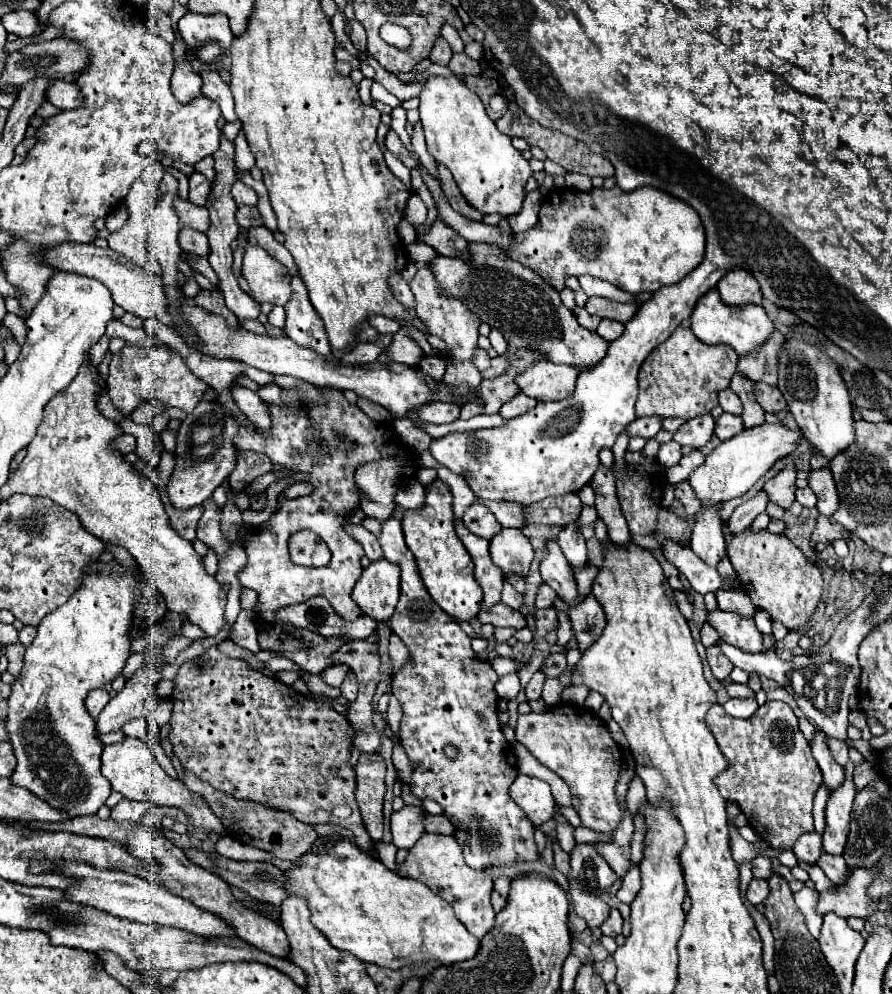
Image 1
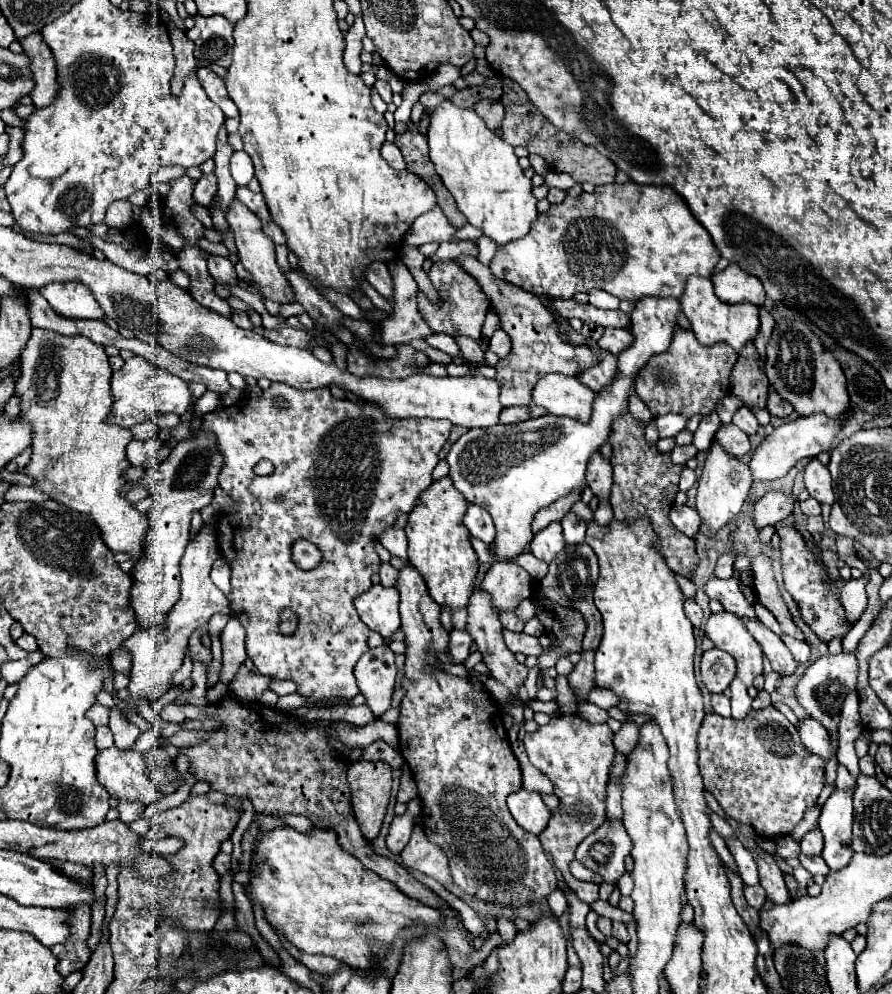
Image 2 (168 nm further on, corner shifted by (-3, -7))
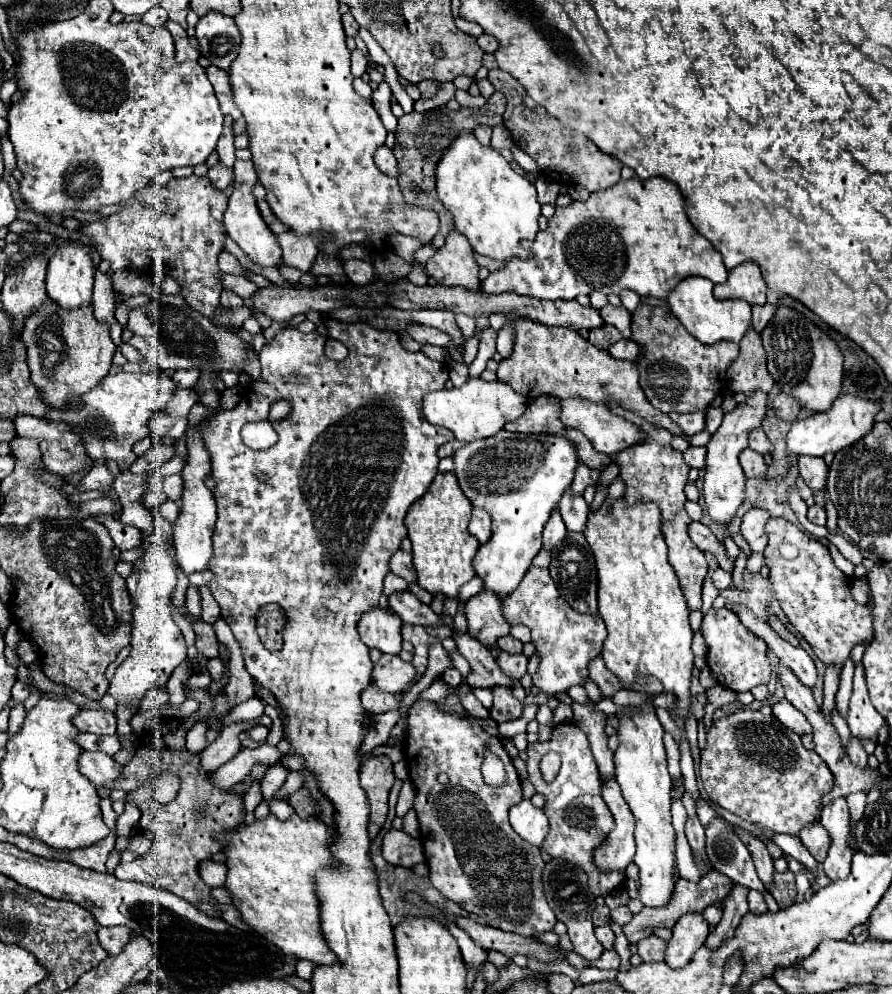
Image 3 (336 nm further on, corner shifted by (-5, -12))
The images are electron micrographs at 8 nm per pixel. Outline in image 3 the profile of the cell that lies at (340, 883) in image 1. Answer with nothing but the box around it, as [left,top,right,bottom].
[226,816,340,966]

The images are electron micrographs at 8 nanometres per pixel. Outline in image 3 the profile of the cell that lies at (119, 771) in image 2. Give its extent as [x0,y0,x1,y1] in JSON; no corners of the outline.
[78,752,122,788]

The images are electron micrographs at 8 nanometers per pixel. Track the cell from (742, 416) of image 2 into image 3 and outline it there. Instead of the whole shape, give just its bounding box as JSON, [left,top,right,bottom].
[748,428,772,454]

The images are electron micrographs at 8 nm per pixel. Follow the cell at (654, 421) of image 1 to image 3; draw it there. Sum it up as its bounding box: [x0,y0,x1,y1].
[678,412,704,436]

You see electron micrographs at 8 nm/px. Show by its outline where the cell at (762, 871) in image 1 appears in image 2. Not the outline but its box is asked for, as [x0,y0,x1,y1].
[726,837,758,885]

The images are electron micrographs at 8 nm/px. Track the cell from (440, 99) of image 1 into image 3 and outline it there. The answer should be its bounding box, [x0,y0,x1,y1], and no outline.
[436,132,540,260]

